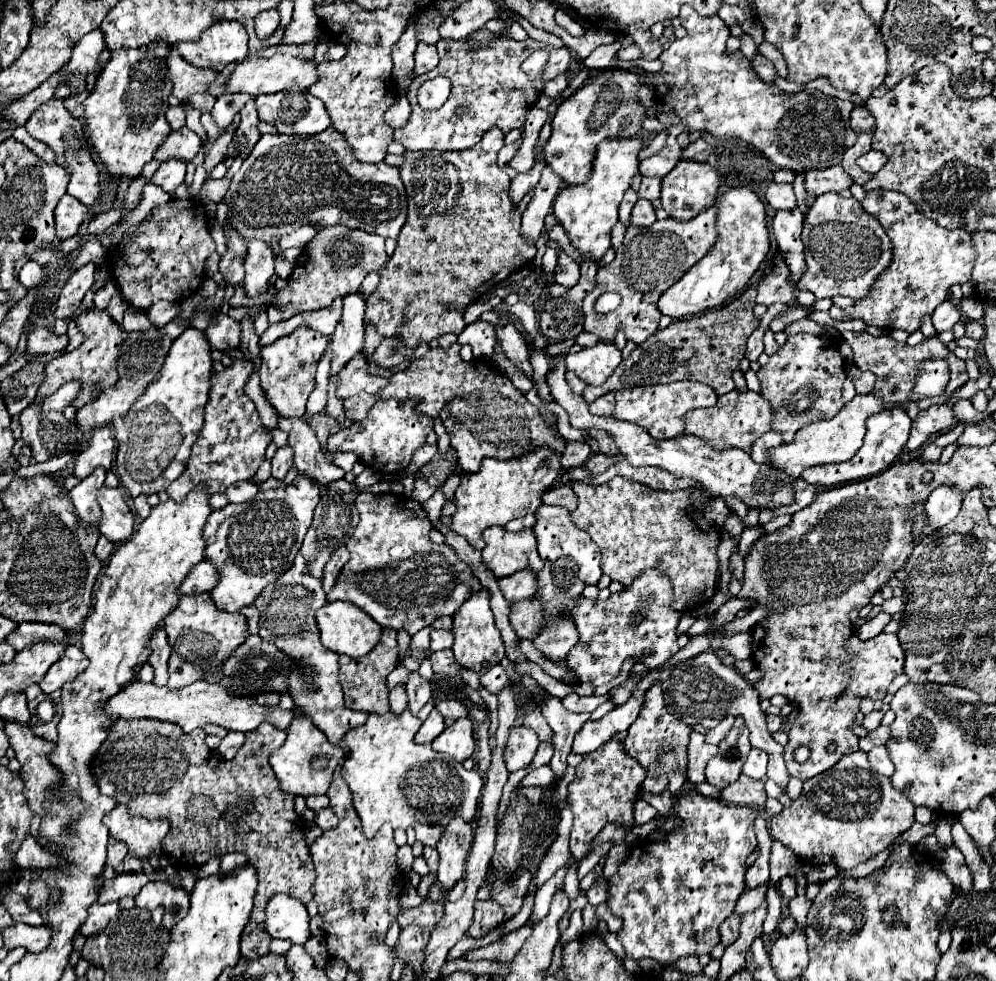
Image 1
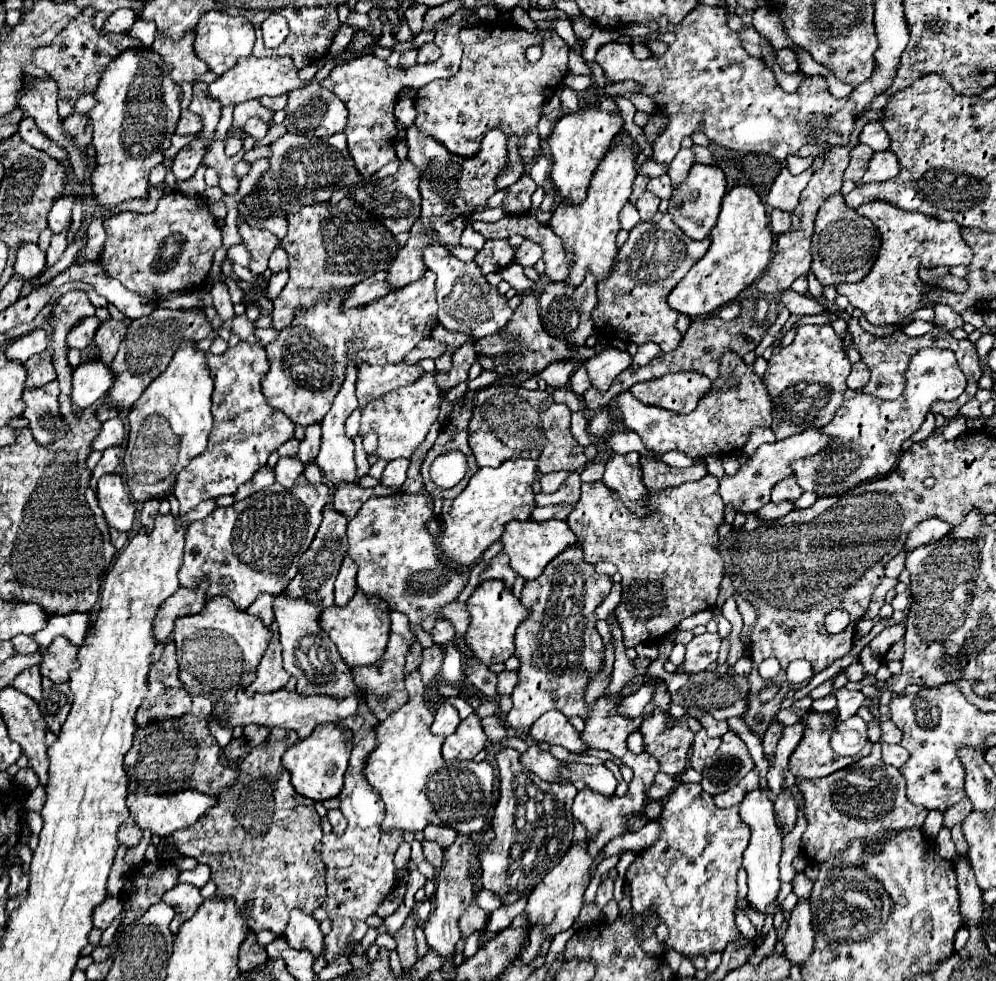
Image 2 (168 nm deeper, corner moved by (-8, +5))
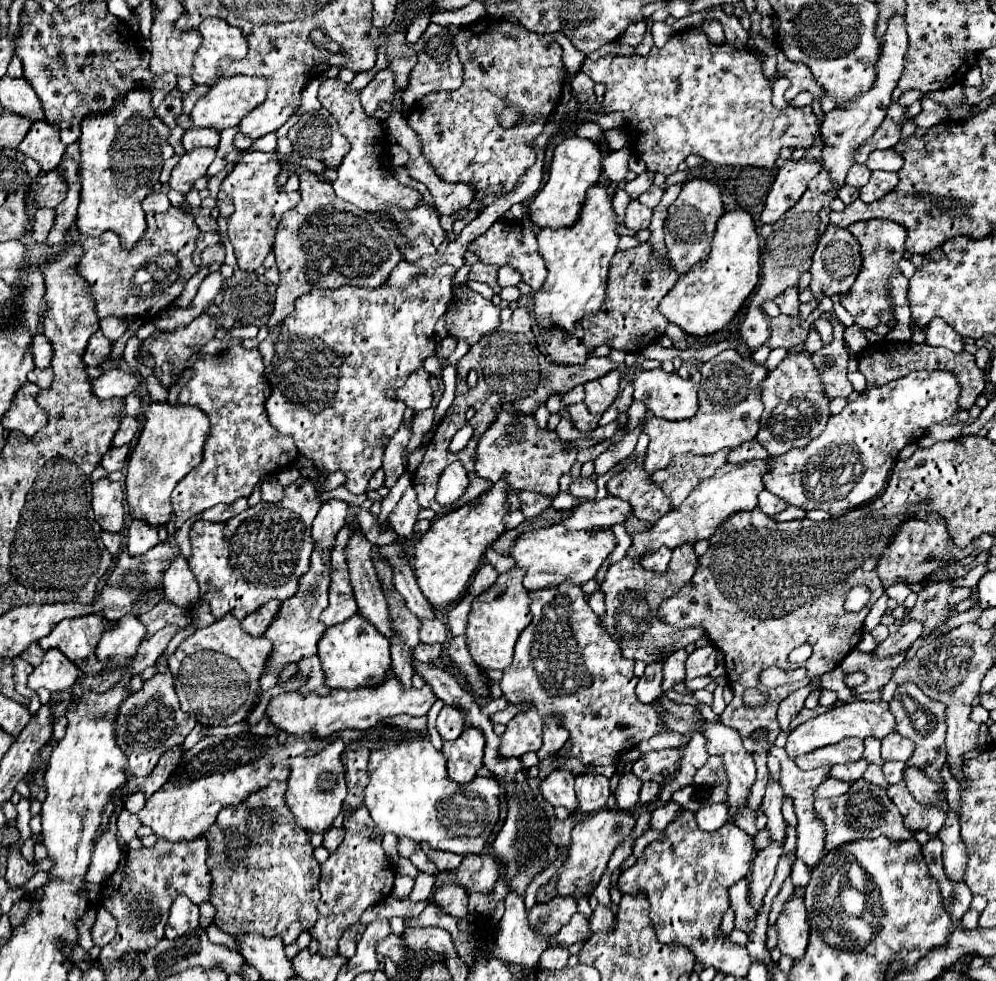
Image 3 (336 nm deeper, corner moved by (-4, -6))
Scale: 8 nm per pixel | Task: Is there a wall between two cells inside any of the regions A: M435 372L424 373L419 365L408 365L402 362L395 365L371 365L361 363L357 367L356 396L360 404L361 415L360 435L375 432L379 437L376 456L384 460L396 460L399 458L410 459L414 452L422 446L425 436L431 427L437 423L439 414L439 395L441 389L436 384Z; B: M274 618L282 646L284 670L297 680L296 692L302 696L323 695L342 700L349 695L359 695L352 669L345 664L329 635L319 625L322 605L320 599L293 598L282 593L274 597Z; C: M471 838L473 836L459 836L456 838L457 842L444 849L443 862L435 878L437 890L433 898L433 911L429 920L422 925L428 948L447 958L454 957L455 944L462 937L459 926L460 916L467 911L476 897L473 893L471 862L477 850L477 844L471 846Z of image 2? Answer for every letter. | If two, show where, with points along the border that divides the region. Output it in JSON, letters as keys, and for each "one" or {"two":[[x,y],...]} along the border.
{"A":{"two":[[424,373],[413,382],[396,387],[377,399],[368,401],[359,410]]},"B":"one","C":"one"}

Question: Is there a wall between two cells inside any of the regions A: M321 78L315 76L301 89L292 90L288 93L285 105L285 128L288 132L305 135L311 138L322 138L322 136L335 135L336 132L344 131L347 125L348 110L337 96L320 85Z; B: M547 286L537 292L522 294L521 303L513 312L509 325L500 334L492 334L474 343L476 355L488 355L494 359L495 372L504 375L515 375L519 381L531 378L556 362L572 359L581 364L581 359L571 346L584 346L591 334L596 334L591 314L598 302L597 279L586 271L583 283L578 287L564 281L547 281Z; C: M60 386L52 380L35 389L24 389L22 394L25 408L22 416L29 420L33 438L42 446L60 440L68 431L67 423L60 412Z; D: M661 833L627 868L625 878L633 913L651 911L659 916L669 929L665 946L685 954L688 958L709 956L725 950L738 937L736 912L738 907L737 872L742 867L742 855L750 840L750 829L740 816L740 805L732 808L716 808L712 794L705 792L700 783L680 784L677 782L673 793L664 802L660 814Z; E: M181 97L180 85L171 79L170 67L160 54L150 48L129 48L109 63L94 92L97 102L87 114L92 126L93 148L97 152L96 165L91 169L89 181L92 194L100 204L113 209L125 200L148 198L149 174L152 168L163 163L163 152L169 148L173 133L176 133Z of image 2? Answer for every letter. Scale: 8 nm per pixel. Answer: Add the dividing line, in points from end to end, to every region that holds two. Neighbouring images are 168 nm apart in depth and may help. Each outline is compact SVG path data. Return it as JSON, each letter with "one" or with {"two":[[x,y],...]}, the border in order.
{"A":"one","B":{"two":[[537,294],[537,307],[542,327],[551,335],[567,342],[570,346]]},"C":"one","D":"one","E":"one"}

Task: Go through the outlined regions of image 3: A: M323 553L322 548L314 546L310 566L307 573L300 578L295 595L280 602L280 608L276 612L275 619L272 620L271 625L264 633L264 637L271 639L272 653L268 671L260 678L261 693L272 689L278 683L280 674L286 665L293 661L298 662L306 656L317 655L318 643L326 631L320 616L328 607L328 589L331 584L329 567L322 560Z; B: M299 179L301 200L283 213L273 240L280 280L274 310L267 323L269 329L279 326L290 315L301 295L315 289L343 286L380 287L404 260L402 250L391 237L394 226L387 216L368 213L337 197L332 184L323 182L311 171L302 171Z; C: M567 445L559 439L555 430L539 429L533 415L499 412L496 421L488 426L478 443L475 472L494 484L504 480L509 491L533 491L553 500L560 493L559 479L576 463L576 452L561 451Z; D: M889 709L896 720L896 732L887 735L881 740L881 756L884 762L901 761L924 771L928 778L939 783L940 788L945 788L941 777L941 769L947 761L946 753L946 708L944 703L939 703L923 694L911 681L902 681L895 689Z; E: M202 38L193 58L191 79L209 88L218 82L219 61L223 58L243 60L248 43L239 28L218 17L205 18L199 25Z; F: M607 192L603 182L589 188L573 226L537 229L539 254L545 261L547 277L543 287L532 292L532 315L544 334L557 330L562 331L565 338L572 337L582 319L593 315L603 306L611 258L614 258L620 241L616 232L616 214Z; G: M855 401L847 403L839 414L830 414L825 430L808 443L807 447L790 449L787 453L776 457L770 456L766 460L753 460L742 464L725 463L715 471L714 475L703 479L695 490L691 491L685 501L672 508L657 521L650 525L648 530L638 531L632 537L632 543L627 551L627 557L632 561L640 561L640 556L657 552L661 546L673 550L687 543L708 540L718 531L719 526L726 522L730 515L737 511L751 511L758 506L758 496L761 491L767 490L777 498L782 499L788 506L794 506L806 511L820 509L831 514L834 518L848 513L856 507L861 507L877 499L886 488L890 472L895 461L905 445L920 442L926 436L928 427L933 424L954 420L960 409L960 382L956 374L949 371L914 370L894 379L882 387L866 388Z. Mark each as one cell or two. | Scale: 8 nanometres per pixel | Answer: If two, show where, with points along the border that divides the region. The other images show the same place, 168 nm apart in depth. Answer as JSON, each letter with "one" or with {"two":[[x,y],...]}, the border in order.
{"A":"one","B":"one","C":"one","D":{"two":[[895,732],[905,736],[915,745],[912,755],[906,762]]},"E":"one","F":"one","G":{"two":[[766,460],[767,470],[762,477],[762,484],[765,489]]}}

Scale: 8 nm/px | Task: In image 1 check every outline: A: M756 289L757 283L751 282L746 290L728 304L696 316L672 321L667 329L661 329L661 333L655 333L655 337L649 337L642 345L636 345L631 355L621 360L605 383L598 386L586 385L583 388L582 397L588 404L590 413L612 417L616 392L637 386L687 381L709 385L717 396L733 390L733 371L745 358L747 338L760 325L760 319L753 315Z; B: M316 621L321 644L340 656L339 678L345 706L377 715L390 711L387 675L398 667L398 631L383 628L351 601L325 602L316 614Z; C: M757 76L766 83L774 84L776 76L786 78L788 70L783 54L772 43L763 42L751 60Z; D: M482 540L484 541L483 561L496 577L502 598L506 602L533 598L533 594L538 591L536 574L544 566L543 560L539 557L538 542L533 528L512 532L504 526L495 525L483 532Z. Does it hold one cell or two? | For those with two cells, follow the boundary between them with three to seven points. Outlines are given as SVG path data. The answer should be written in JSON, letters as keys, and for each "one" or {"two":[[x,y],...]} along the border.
{"A":{"two":[[615,392],[606,392],[587,403]]},"B":{"two":[[383,628],[376,644],[362,656],[357,659],[346,655],[340,656]]},"C":{"two":[[757,52],[760,52],[770,62],[777,75]]},"D":{"two":[[535,574],[532,571],[523,569],[496,579]]}}

